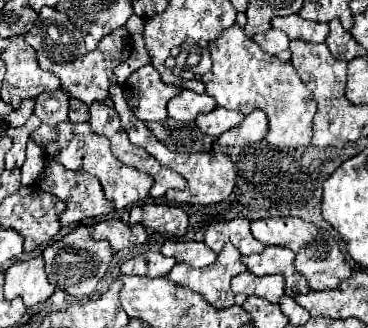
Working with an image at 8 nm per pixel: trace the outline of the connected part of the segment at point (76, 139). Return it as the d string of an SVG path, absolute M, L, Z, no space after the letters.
M72 121L60 123L58 139L48 143L44 147L44 151L46 151L46 155L50 155L58 163L62 163L66 169L88 173L88 175L96 177L106 193L106 199L114 205L114 209L124 209L124 207L140 203L144 197L148 197L148 191L154 183L154 179L150 175L118 161L110 151L110 141L106 137L96 135L88 123L72 123Z

